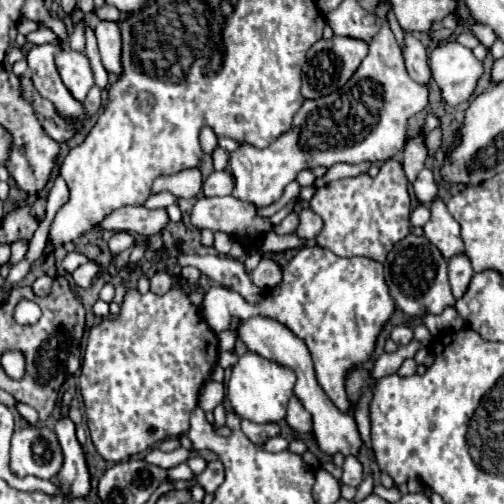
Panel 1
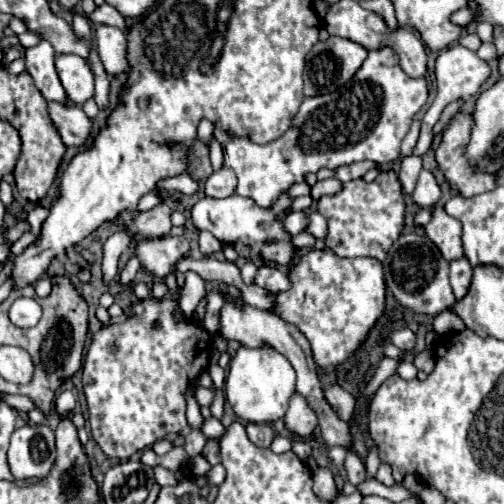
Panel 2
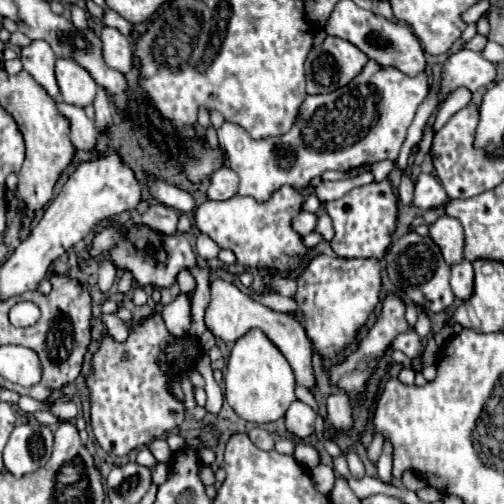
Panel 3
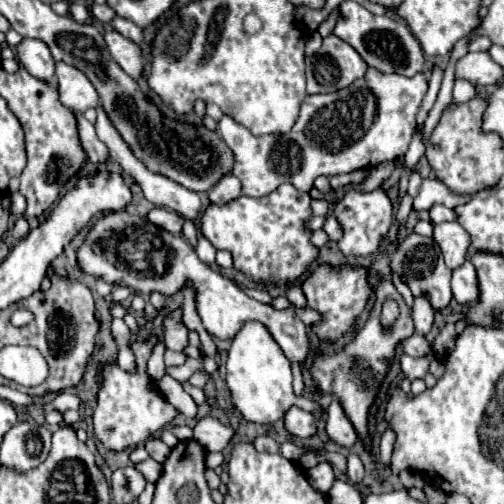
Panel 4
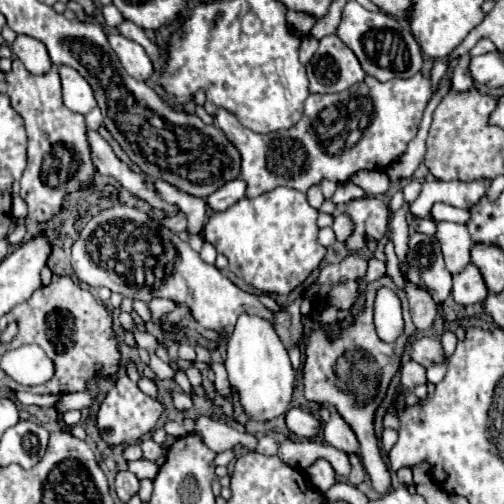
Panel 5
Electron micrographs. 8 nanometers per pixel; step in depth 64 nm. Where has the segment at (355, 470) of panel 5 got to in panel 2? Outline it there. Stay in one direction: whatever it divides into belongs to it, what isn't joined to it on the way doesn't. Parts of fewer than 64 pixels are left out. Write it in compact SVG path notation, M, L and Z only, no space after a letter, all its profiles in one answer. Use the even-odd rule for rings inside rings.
M350 450L348 456L346 456L346 476L348 476L348 482L352 484L360 484L364 478L366 478L366 468L362 464L362 460Z

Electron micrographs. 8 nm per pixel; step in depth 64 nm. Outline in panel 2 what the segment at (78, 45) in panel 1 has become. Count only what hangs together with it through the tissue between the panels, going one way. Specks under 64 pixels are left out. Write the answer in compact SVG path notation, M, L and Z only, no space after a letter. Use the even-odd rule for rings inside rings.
M74 12L72 28L74 28L74 32L76 32L80 38L90 38L90 36L92 36L92 30L90 30L90 24L88 24L88 18L86 18L84 14Z

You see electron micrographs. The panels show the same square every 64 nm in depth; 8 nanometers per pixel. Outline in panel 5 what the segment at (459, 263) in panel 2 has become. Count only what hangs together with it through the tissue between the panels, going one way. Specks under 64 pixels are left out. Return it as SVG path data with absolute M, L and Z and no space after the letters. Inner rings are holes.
M468 264L468 268L464 272L454 276L452 296L460 306L484 302L484 298L488 296L488 288L486 288L486 282L484 282L480 270L474 264Z

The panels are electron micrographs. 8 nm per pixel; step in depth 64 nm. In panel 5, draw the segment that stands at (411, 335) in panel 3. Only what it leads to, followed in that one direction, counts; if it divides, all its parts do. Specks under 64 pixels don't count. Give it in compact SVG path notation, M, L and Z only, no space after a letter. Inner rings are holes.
M414 338L412 340L412 360L428 368L432 364L446 362L446 354L438 338Z

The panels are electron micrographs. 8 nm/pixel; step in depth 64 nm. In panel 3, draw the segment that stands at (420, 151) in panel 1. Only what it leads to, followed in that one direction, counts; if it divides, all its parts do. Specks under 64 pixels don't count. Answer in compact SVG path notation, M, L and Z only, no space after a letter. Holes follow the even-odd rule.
M402 174L402 184L400 184L400 204L402 204L402 208L408 208L412 204L412 192L414 192L414 184L412 184L410 176Z

